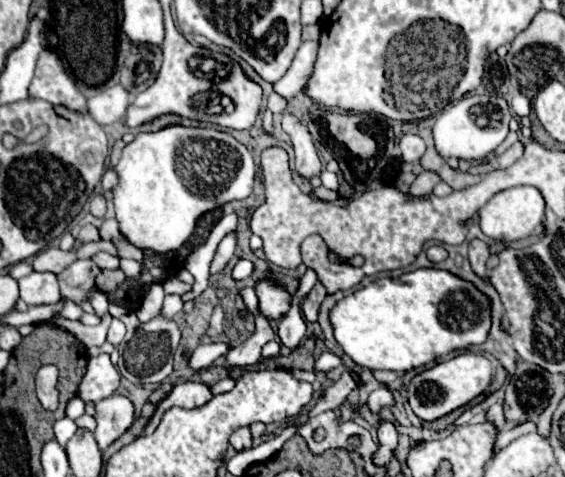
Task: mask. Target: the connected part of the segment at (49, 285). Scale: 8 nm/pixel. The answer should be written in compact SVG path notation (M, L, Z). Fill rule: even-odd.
M32 271L30 275L18 281L18 289L20 289L20 299L26 301L28 305L50 305L58 303L60 299L58 279L54 273Z

